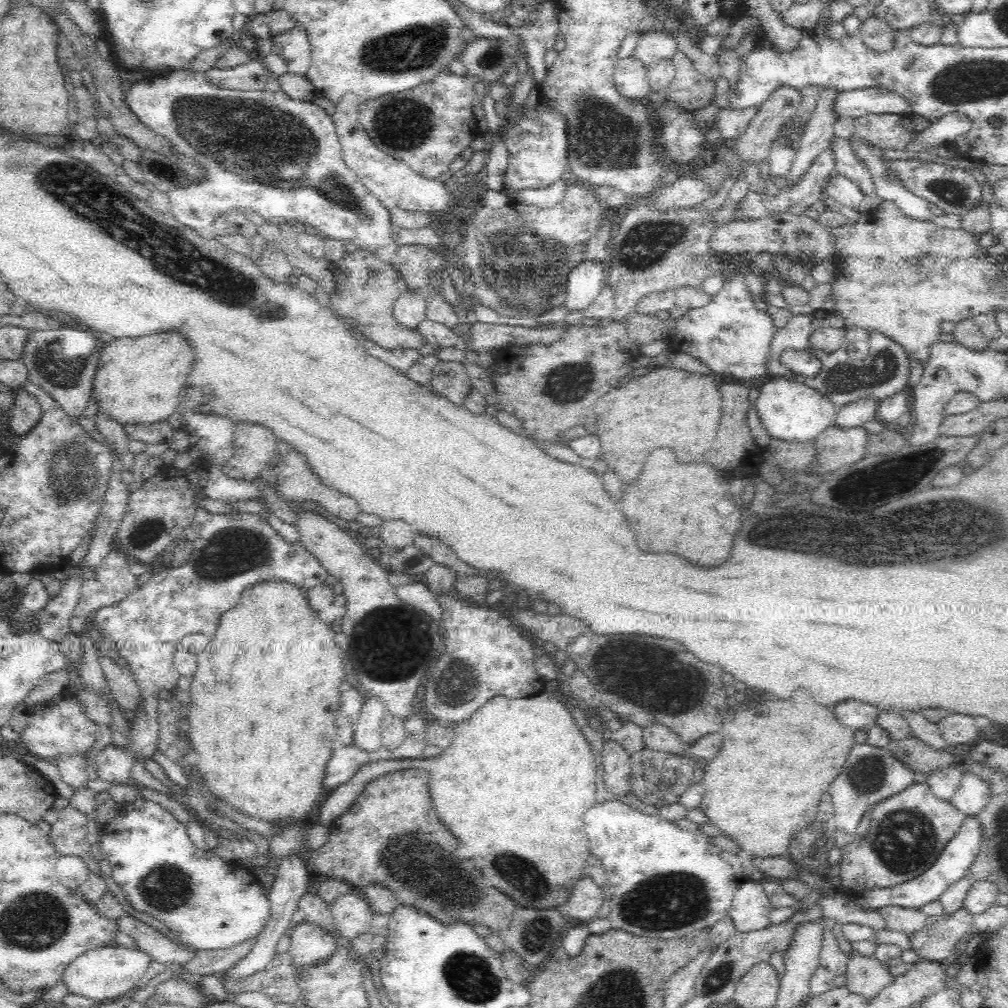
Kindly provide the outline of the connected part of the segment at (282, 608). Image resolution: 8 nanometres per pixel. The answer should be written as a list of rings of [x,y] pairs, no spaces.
[[[262,581],[250,585],[241,594],[238,605],[222,616],[218,630],[211,638],[209,646],[203,652],[196,654],[197,670],[191,677],[192,682],[188,689],[190,702],[185,705],[187,740],[191,745],[191,751],[196,753],[196,758],[198,758],[194,766],[205,792],[210,792],[213,799],[222,801],[224,805],[238,813],[276,826],[286,823],[305,824],[304,820],[312,820],[310,817],[313,816],[314,810],[318,810],[330,792],[324,786],[325,772],[336,747],[335,716],[338,712],[341,691],[346,686],[344,682],[346,662],[342,660],[340,648],[334,642],[334,638],[335,633],[330,626],[322,622],[309,606],[304,591],[286,581]]]

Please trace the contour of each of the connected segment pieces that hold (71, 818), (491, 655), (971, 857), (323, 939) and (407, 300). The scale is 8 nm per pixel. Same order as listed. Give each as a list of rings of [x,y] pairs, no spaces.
[[[71,806],[60,810],[57,820],[51,825],[49,838],[62,856],[80,856],[95,873],[103,874],[99,861],[90,854],[90,845],[86,841],[89,820],[86,814]]]
[[[453,591],[439,596],[438,603],[444,613],[439,622],[443,634],[443,648],[432,664],[431,671],[425,679],[427,684],[424,686],[424,710],[428,712],[431,720],[439,723],[459,723],[494,696],[524,698],[543,691],[546,680],[534,668],[533,644],[521,633],[511,618],[496,612],[488,604],[483,606],[477,601],[462,599],[453,594]]]
[[[968,816],[956,836],[944,847],[934,864],[920,876],[902,883],[890,889],[871,889],[861,894],[856,902],[870,910],[879,911],[887,906],[899,906],[900,908],[922,908],[928,902],[938,900],[943,892],[954,882],[969,877],[969,868],[976,860],[982,846],[981,819],[977,816]]]
[[[299,923],[298,926],[293,928],[291,935],[293,939],[289,953],[290,959],[292,959],[292,965],[296,968],[294,970],[295,980],[297,982],[306,982],[309,968],[325,963],[336,952],[338,945],[330,933],[326,933],[326,931],[314,923]]]
[[[419,289],[412,293],[406,291],[394,304],[392,316],[398,324],[416,329],[418,324],[426,318],[426,289]]]

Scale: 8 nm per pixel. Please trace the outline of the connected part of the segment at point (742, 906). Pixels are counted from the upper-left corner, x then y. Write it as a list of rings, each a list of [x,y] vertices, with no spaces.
[[[746,879],[733,896],[729,915],[737,932],[759,931],[770,925],[773,906],[762,881]]]

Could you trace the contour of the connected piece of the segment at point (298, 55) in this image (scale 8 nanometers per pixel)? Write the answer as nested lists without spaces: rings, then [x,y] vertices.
[[[295,25],[287,33],[271,37],[273,39],[273,50],[277,50],[286,59],[289,72],[305,75],[311,60],[310,43],[306,30]]]

